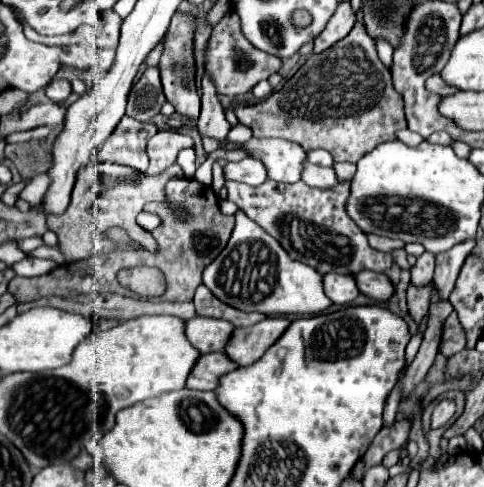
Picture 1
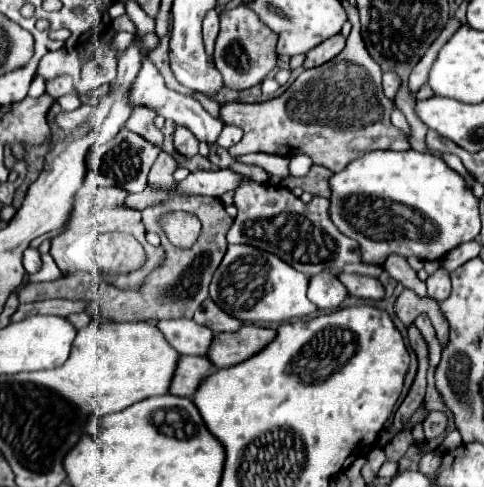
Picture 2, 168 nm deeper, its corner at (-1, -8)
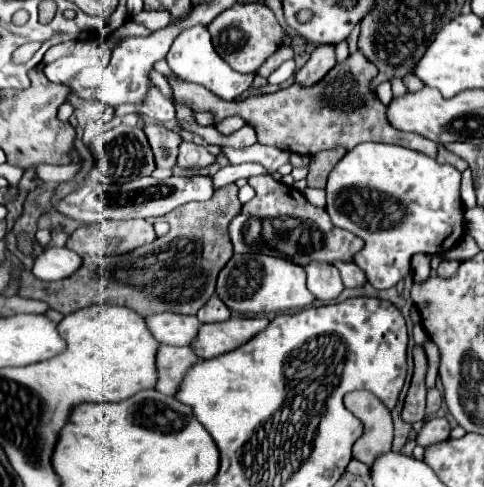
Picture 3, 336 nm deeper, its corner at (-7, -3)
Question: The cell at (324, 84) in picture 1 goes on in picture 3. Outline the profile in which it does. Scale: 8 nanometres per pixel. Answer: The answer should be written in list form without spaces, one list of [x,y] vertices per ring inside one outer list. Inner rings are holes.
[[[354,51],[346,61],[336,63],[326,73],[326,77],[314,85],[294,83],[288,89],[270,95],[252,95],[242,101],[224,101],[206,87],[186,81],[170,81],[170,85],[174,89],[174,99],[178,103],[188,105],[196,113],[210,113],[215,125],[226,117],[238,115],[254,127],[258,143],[278,147],[282,151],[312,157],[318,151],[336,147],[344,147],[346,151],[350,151],[360,143],[374,141],[394,143],[400,147],[420,151],[428,157],[436,157],[436,143],[412,131],[400,131],[388,123],[388,107],[378,99],[376,91],[372,89],[372,79],[376,77],[376,73],[376,65],[372,65],[360,51]]]

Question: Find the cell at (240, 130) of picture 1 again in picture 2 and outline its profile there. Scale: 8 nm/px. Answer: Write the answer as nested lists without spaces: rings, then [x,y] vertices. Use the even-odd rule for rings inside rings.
[[[224,126],[224,130],[218,136],[218,146],[230,148],[236,142],[240,142],[240,138],[242,138],[242,130],[238,126]]]

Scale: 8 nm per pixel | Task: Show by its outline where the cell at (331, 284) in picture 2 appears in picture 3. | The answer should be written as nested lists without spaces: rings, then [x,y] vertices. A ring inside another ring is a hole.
[[[310,263],[306,267],[306,275],[308,289],[320,301],[334,301],[344,289],[340,271],[330,263]]]

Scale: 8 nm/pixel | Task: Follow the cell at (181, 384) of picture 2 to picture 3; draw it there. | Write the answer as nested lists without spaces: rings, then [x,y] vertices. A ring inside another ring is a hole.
[[[162,345],[158,351],[158,383],[156,391],[164,395],[176,395],[188,369],[198,363],[192,347],[168,347]]]

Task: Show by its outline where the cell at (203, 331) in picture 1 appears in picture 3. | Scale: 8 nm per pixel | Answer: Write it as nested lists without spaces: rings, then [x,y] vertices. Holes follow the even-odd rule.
[[[158,313],[146,317],[146,323],[162,345],[192,345],[192,339],[196,339],[200,331],[200,321],[196,315]]]

